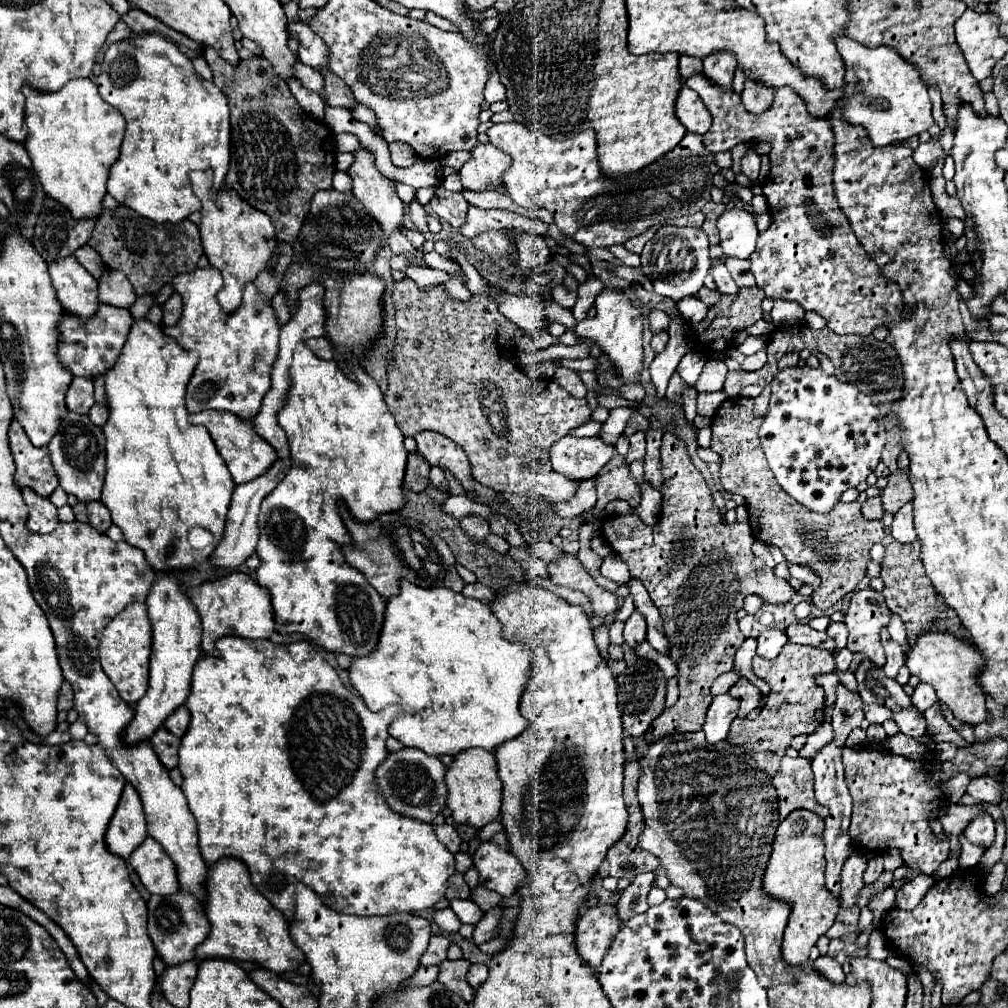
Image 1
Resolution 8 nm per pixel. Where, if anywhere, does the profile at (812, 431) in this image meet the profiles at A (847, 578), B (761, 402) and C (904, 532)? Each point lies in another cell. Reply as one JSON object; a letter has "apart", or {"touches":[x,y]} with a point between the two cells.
{"A":{"touches":[779,484]},"B":{"touches":[768,400]},"C":"apart"}

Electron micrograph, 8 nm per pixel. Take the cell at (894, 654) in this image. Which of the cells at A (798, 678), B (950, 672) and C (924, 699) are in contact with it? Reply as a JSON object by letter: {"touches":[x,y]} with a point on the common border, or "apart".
{"A":"apart","B":{"touches":[905,655]},"C":"apart"}

